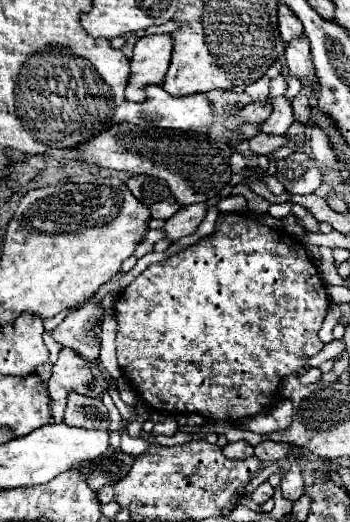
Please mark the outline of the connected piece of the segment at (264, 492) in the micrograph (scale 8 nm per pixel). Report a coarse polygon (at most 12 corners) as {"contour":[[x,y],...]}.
{"contour":[[270,482],[262,484],[252,492],[256,504],[272,498],[274,488]]}

